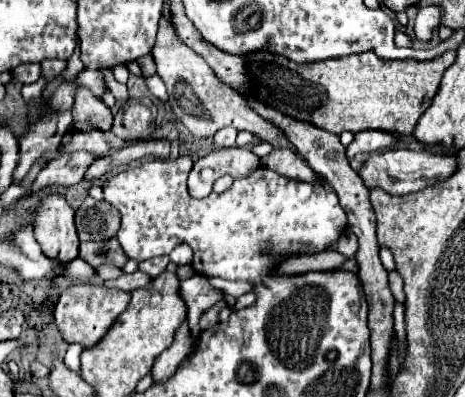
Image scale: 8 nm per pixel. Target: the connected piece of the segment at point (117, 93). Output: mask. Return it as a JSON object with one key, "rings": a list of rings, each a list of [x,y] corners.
{"rings":[[[105,67],[99,69],[105,77],[105,82],[109,87],[111,93],[118,101],[127,101],[129,99],[128,89],[126,84],[119,83],[115,80],[112,70],[105,69]]]}

